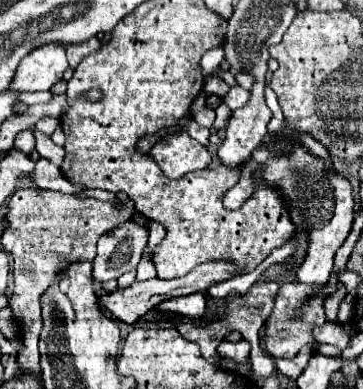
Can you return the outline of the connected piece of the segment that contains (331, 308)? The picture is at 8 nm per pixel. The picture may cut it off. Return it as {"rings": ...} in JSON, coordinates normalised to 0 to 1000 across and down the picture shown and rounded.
{"rings":[[[934,738],[923,753],[912,753],[912,758],[895,769],[895,805],[901,805],[901,820],[928,825],[934,779],[950,769],[950,758],[956,758],[956,743],[950,743],[950,738]]]}

